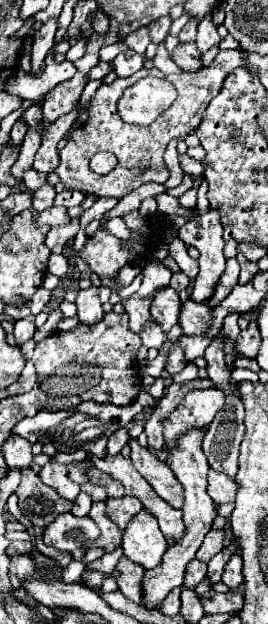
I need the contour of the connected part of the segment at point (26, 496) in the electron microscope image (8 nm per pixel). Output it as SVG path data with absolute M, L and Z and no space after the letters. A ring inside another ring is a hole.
M22 469L22 481L16 495L22 515L36 527L46 527L60 513L72 509L72 501L62 501L62 497L58 497L54 489L42 485L38 475L30 469Z

